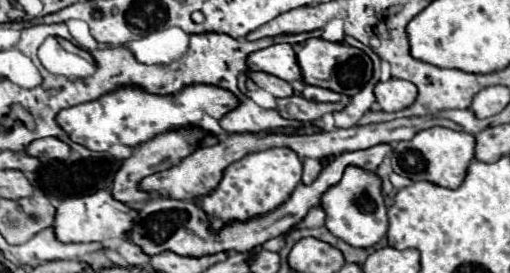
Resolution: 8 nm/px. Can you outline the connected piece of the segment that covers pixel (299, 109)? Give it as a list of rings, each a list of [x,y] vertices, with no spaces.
[[[299,95],[287,97],[287,99],[277,99],[277,111],[281,117],[285,119],[293,119],[293,121],[315,121],[321,119],[325,113],[335,113],[335,111],[343,111],[345,105],[343,103],[317,103],[317,101],[307,101]]]

